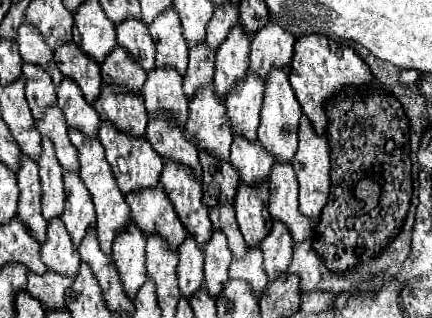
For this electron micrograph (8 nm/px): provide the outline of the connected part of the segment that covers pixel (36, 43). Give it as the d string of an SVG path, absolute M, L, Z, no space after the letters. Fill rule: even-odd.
M22 23L20 29L18 29L18 35L16 35L16 43L18 43L18 49L20 49L20 55L26 63L34 63L34 65L40 65L44 67L54 85L58 81L62 81L62 73L58 71L58 65L54 63L54 55L50 51L50 47L46 47L46 43L42 43L42 35L38 35L38 31L34 31L34 27L30 27L30 23Z

